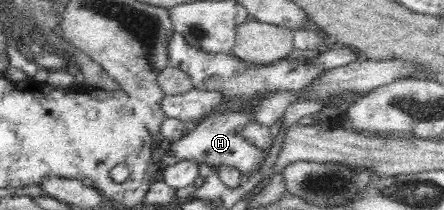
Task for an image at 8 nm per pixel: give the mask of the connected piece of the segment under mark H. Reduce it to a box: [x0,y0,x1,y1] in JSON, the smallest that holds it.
[166,32,366,174]

